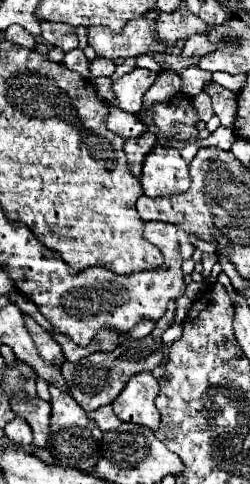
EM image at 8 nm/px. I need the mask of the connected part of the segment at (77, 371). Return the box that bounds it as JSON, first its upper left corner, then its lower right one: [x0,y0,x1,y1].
[60,336,164,412]

